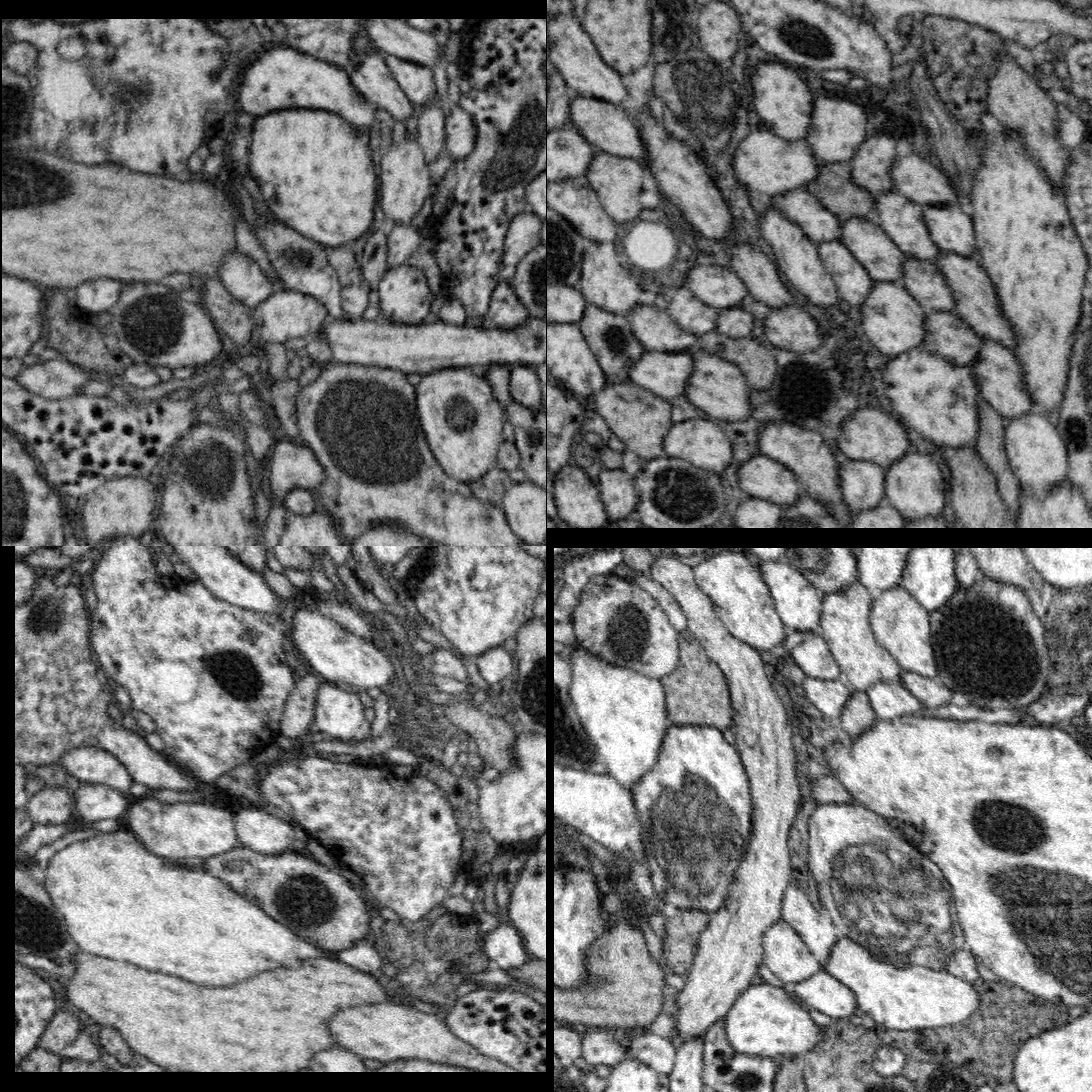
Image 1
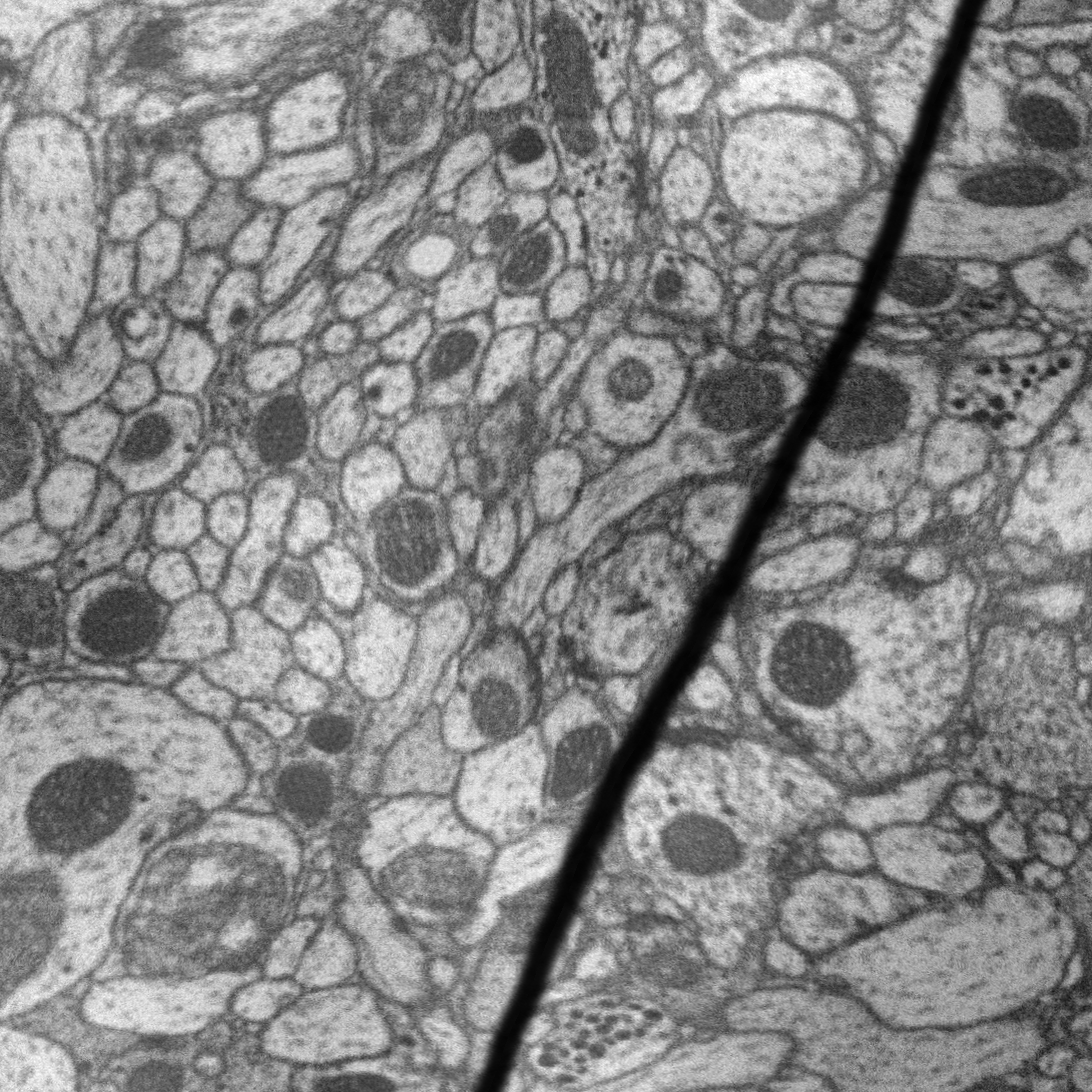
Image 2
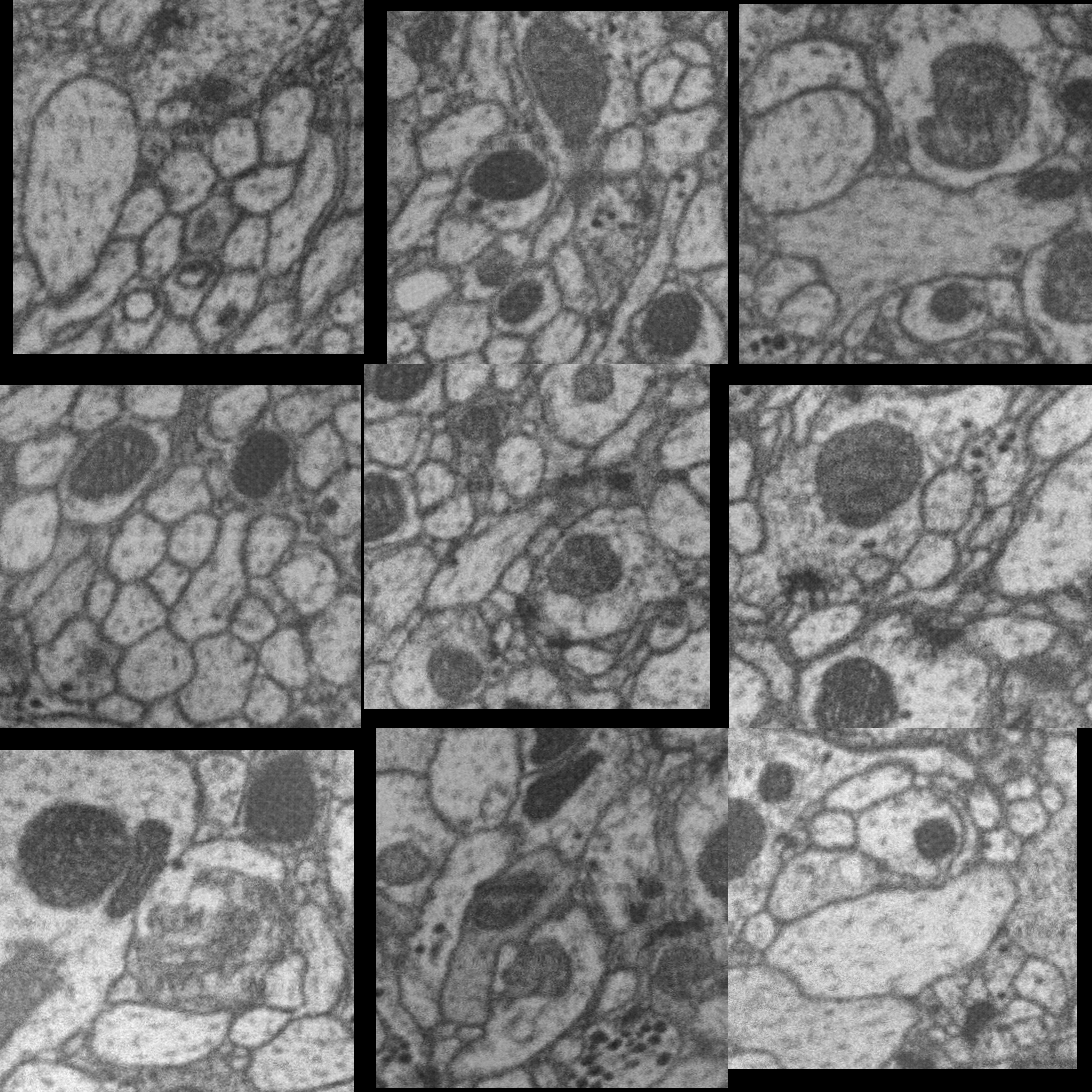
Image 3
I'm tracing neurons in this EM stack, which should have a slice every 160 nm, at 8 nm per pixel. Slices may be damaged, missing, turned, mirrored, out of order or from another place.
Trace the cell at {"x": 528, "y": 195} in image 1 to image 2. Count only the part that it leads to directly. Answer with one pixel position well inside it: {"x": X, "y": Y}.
{"x": 525, "y": 155}

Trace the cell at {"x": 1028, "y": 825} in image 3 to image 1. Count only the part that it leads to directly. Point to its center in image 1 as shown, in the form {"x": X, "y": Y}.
{"x": 52, "y": 805}

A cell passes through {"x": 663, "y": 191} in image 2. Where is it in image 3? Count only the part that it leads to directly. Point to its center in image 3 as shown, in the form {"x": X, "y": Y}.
{"x": 701, "y": 244}

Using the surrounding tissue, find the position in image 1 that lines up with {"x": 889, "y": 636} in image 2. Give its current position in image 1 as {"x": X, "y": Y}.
{"x": 171, "y": 635}

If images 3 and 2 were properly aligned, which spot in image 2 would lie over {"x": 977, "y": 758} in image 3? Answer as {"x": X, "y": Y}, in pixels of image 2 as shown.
{"x": 988, "y": 795}

